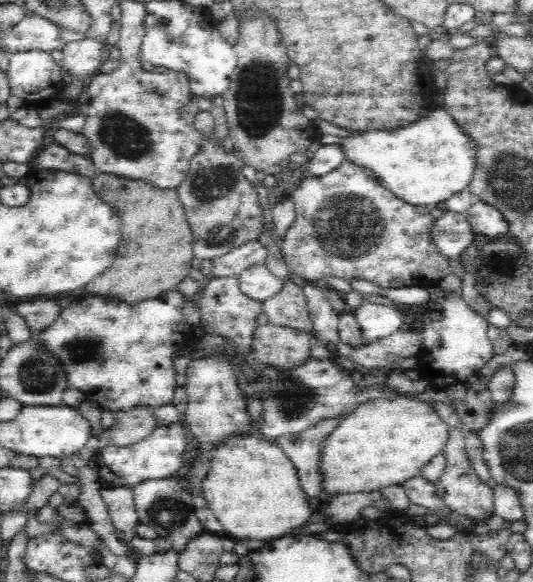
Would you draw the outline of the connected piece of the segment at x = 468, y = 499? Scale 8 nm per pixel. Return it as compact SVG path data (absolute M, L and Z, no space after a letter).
M452 428L449 431L449 440L443 451L447 458L445 470L433 484L435 485L437 497L442 500L442 503L447 508L450 508L452 513L455 512L458 515L467 515L468 517L481 519L481 517L488 516L493 511L494 492L474 471L464 445L464 437L460 429Z

